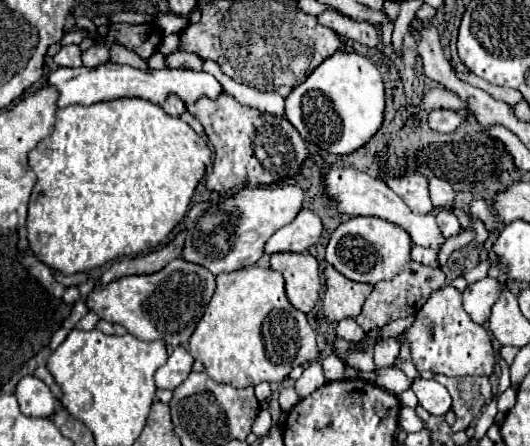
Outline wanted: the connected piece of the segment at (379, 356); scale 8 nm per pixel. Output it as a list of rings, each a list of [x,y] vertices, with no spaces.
[[[384,338],[376,342],[374,348],[374,364],[376,368],[384,368],[384,366],[394,366],[394,360],[398,358],[398,340],[396,338]]]

